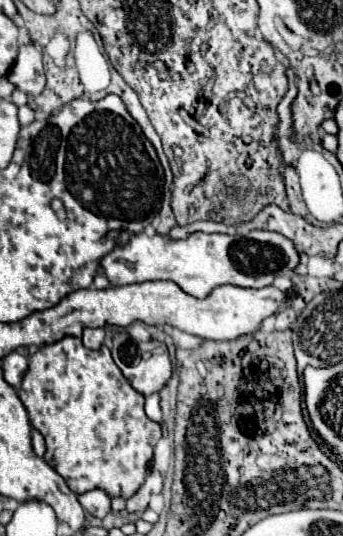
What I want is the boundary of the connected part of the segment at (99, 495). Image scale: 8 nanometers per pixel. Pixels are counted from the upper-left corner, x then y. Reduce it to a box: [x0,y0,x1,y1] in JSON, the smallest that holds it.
[78,489,110,519]

